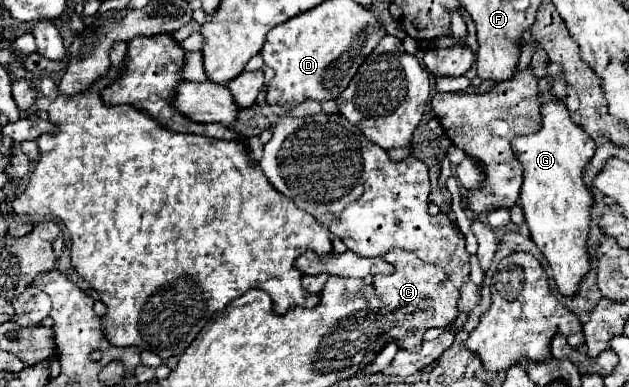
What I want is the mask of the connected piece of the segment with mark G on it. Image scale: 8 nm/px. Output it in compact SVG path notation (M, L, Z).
M552 98L542 104L540 132L514 138L512 150L524 168L520 206L524 210L530 238L548 260L558 292L562 296L574 296L580 282L590 272L586 240L590 232L590 208L594 204L594 196L582 176L596 152L594 140L572 122L564 102Z

